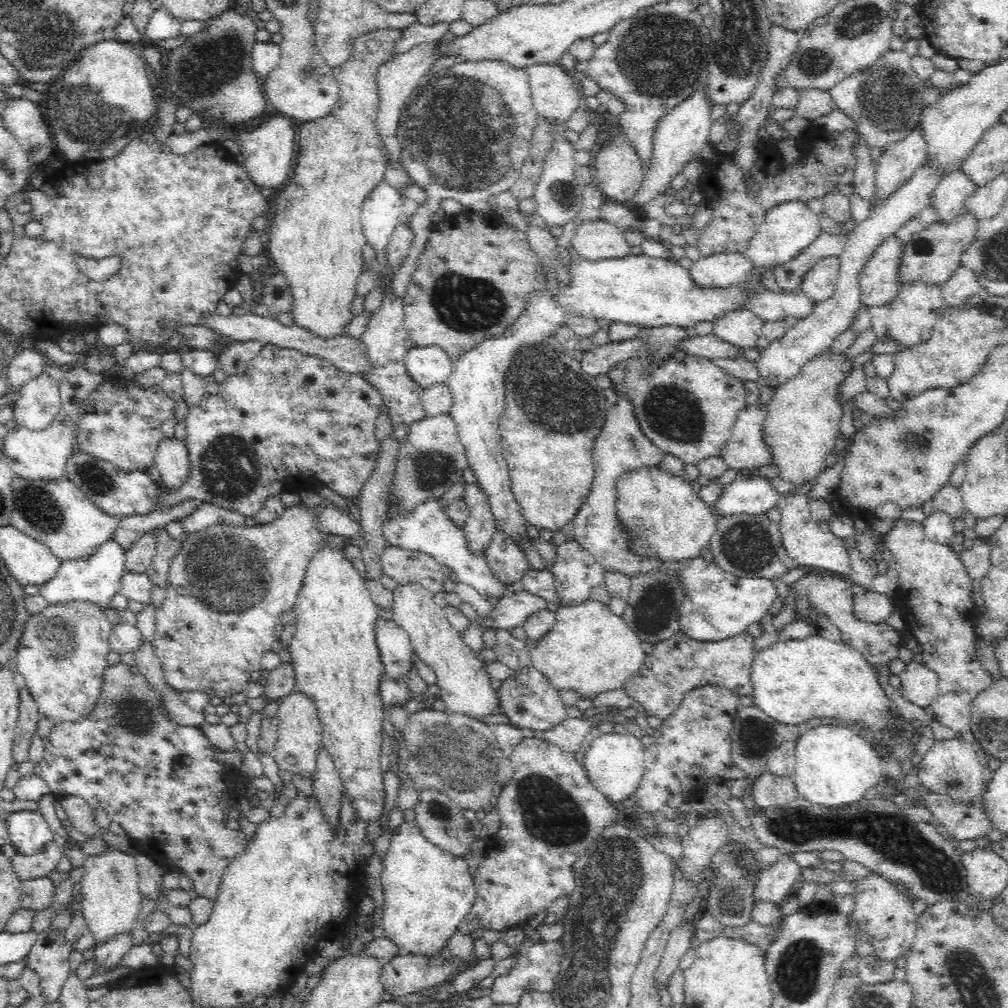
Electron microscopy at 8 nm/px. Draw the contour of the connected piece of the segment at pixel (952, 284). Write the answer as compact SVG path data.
M962 265L941 287L946 307L956 307L967 298L972 298L984 291L976 272Z

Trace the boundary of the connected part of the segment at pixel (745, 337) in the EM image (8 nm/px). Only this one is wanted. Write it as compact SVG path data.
M735 308L712 321L711 333L720 342L738 349L754 348L758 337L762 335L763 322L761 318L750 314L748 310Z

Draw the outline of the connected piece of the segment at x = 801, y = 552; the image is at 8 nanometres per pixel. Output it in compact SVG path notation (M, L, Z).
M802 494L785 496L779 503L780 508L780 534L782 534L781 546L784 546L786 554L800 566L812 566L831 570L848 577L851 568L849 556L841 543L841 539L832 533L824 533L819 528L819 522L814 519L809 506L810 499Z

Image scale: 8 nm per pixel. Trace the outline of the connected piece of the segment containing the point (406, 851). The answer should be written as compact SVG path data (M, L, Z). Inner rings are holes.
M416 820L403 821L393 831L391 845L383 857L383 916L380 926L385 931L385 937L396 942L402 949L412 954L436 957L470 912L476 896L474 881L464 859L456 858L430 842Z

